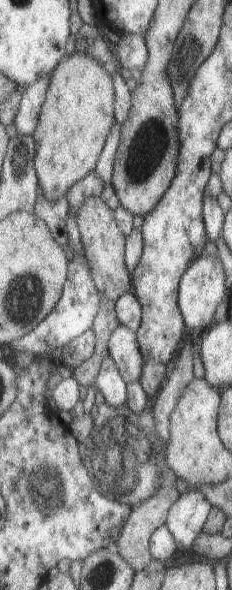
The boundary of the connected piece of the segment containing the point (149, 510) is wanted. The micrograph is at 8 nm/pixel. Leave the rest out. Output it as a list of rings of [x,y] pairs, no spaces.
[[[166,481],[164,488],[160,488],[160,491],[150,500],[134,509],[126,528],[124,528],[118,542],[116,542],[116,547],[120,554],[125,556],[126,560],[129,560],[138,572],[148,568],[149,564],[153,562],[155,556],[153,555],[152,545],[155,532],[158,532],[162,526],[167,524],[174,505],[182,498],[182,495],[182,492],[174,484]]]

